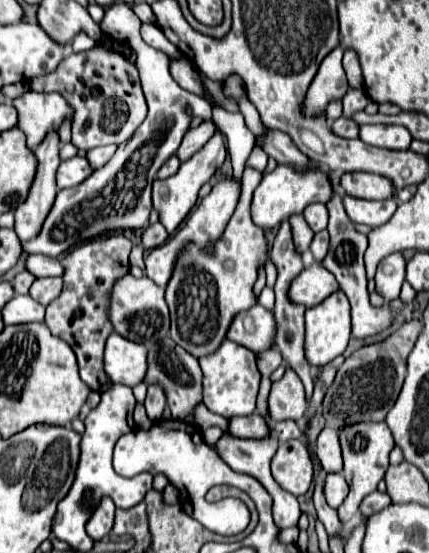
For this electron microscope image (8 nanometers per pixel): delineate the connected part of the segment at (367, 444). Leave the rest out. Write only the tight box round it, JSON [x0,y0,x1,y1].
[337,422,395,524]

